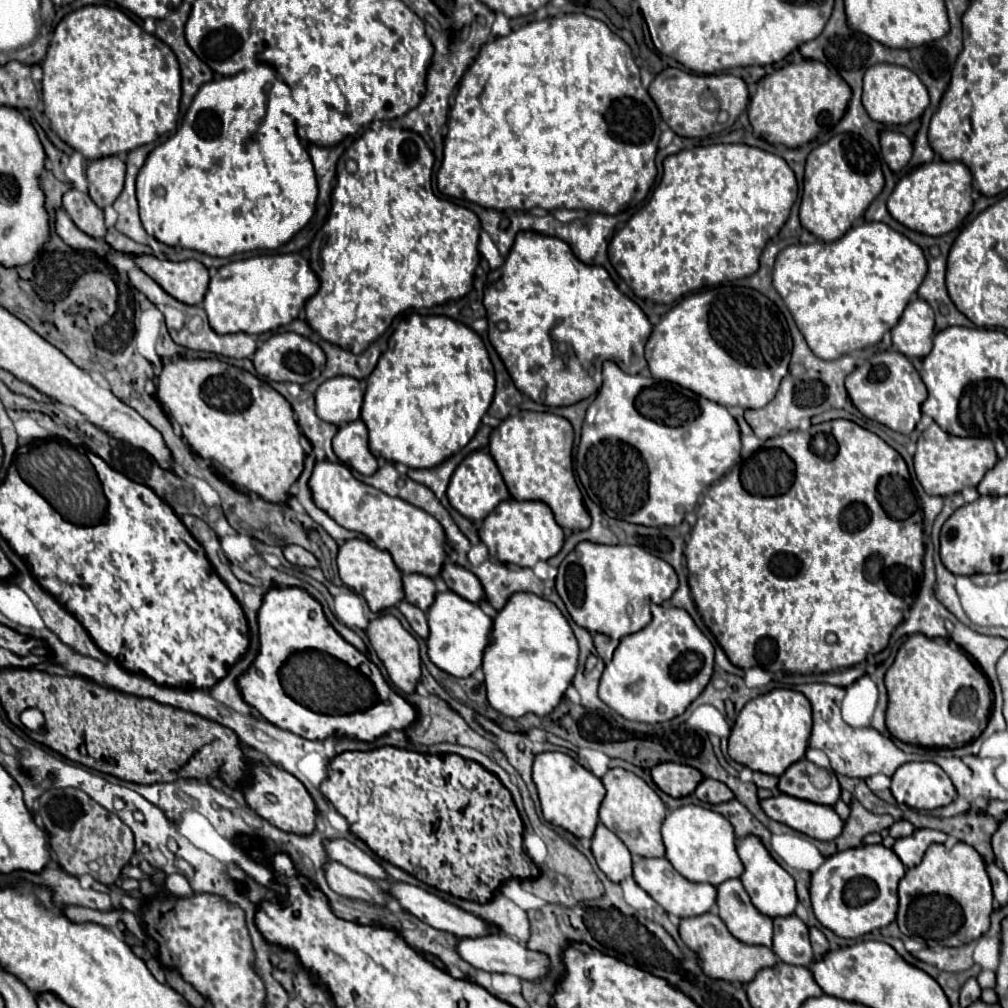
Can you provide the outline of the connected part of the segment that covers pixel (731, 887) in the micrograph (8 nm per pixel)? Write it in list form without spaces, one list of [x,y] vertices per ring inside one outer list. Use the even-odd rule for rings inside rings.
[[[727,879],[717,887],[717,907],[733,937],[747,945],[771,947],[773,921],[753,907],[739,879]]]

